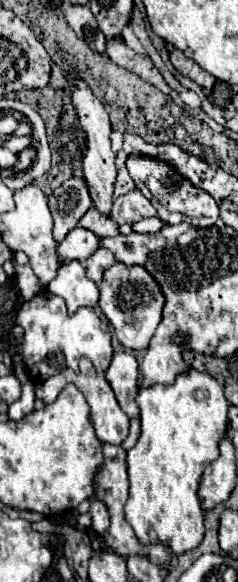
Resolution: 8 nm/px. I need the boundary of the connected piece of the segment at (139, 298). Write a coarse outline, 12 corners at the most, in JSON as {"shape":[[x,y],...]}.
{"shape":[[142,266],[104,272],[98,304],[126,350],[146,350],[162,290]]}

